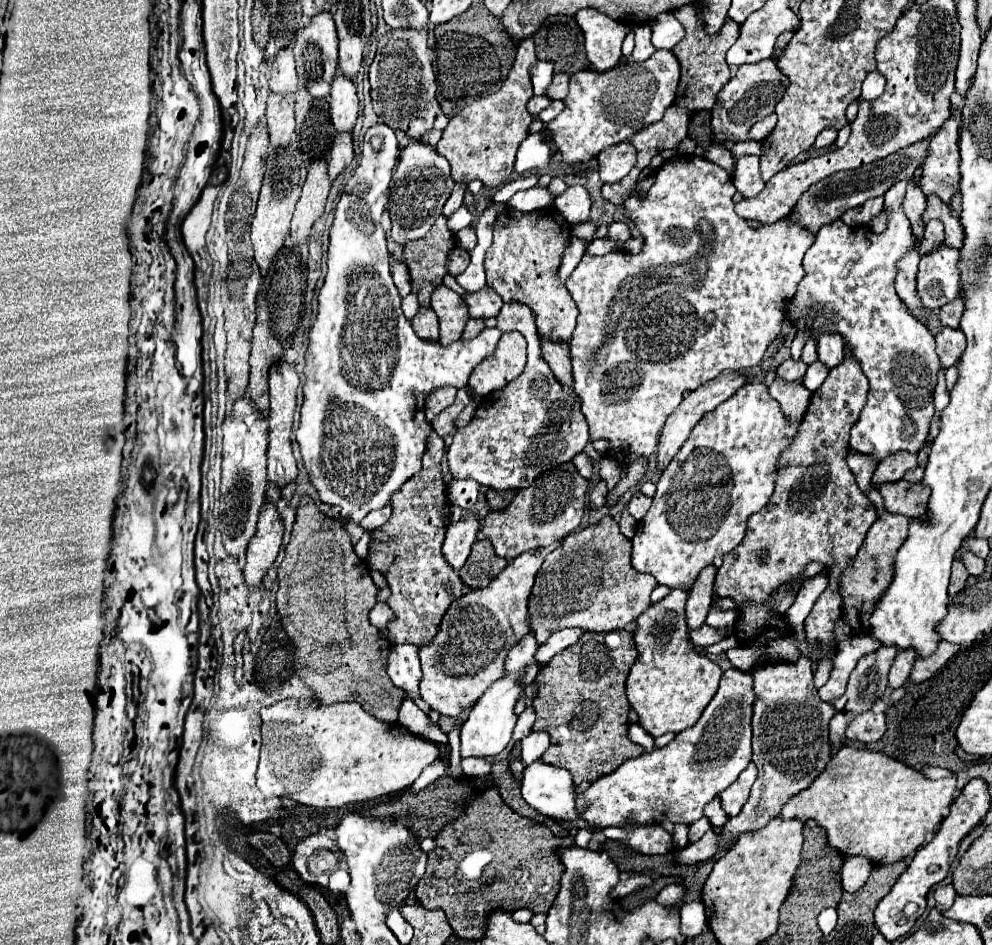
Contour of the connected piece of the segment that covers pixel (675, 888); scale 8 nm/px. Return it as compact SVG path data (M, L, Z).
M667 885L661 889L661 893L655 897L661 905L673 905L685 897L687 889L683 885Z

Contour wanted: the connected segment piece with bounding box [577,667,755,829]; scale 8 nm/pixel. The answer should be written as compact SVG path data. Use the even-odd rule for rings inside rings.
M735 667L727 669L721 677L719 691L693 727L679 733L669 745L625 761L611 775L599 777L585 793L579 793L577 807L583 809L583 819L603 829L623 825L625 821L651 825L665 819L691 825L703 817L705 803L729 787L751 763L753 701L755 689L751 673L743 673Z

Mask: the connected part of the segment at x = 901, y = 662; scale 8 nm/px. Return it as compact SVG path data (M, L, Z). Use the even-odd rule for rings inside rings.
M901 649L889 671L889 687L893 689L901 687L907 681L913 663L915 663L915 649Z

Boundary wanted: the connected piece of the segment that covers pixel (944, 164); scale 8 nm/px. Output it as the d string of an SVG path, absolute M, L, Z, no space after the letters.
M951 109L951 117L943 123L943 129L929 139L927 161L921 173L921 191L925 195L935 193L945 203L953 197L959 185L959 125L961 113Z

